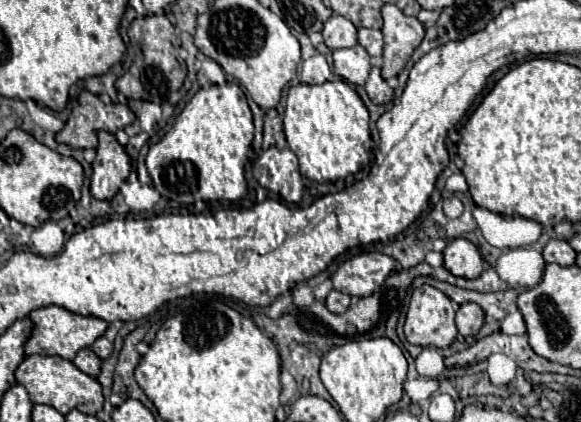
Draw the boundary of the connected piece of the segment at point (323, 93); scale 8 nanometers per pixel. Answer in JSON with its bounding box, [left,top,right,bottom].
[284,80,374,182]

